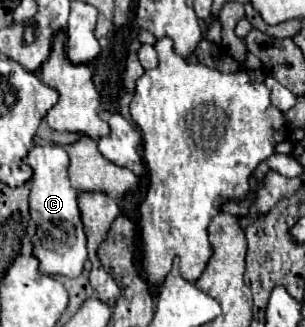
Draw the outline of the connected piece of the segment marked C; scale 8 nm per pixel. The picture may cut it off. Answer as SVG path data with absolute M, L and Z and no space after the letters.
M34 146L28 156L26 164L32 166L34 176L30 180L30 222L26 234L32 238L34 256L40 260L42 274L62 274L74 278L82 272L86 254L86 234L80 220L78 210L78 190L70 184L68 178L68 154L62 146Z

